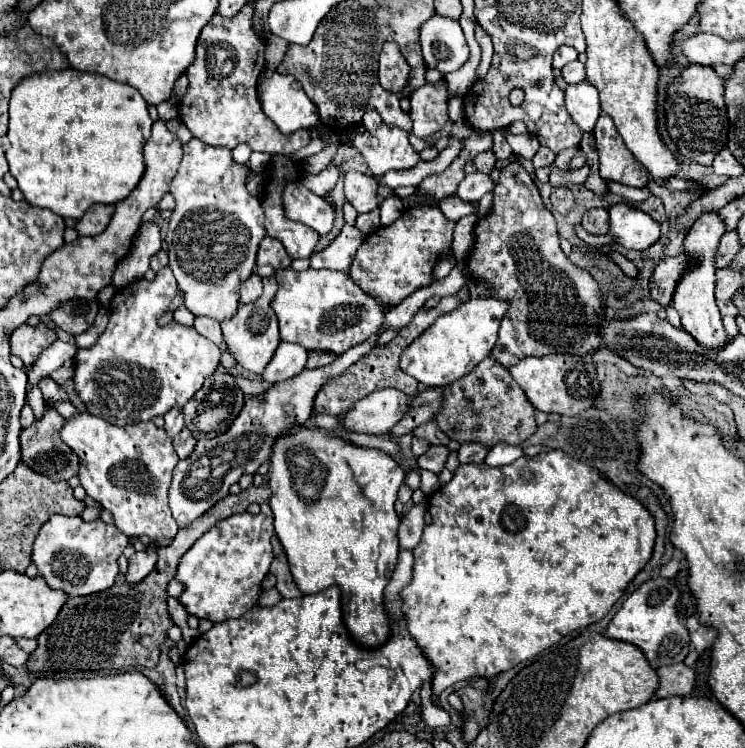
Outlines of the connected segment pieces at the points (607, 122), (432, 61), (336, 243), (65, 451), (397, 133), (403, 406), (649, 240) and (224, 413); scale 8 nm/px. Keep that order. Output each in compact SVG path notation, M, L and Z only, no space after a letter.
M600 113L592 135L596 141L596 149L598 149L598 159L600 159L600 177L604 181L616 181L616 183L630 185L630 187L648 185L650 181L648 175L630 155L612 119L606 113Z
M440 15L430 17L422 25L420 45L426 67L438 69L442 75L460 69L470 55L460 23Z
M344 225L340 235L326 249L310 255L310 267L348 271L362 241L364 241L364 235L362 231L358 231L358 227Z
M46 409L40 419L36 419L30 427L22 429L22 433L20 433L20 445L22 445L20 461L28 463L28 467L32 467L32 471L38 471L40 475L50 477L52 481L68 481L68 479L76 477L76 473L78 473L78 457L58 437L62 423L64 423L64 419L58 415L58 411Z
M384 125L372 133L362 133L341 143L356 147L374 175L384 175L392 169L408 169L422 163L420 155L410 145L408 133L400 127Z
M380 389L360 399L348 413L340 417L340 425L348 431L382 435L398 423L410 407L412 397L396 389Z
M624 203L608 207L610 235L624 249L646 251L660 239L660 223L636 207Z
M214 371L212 375L206 377L206 383L196 391L196 395L184 405L184 423L188 431L194 435L194 439L216 437L222 435L222 431L226 431L232 425L242 405L244 405L244 393L238 387L236 379L230 373Z

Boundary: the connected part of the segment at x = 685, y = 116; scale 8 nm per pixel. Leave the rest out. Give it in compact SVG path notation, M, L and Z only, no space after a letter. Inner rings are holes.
M690 65L682 71L682 77L678 77L666 93L666 103L664 103L664 111L666 111L666 125L668 125L668 133L672 137L672 141L678 147L680 157L684 159L692 159L700 165L710 165L714 161L714 157L726 147L726 133L728 133L728 117L726 117L726 105L724 105L724 85L722 79L714 73L712 67L704 67L704 65Z

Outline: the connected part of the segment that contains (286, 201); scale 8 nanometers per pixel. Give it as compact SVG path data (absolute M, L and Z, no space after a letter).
M290 181L284 187L282 193L282 205L284 205L284 215L292 221L304 223L318 231L320 235L330 233L332 221L334 221L334 209L332 205L306 189L300 181Z

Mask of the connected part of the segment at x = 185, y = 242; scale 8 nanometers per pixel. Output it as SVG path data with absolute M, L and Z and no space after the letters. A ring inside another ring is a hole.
M198 139L184 145L182 163L170 185L176 209L170 217L166 243L170 267L192 315L230 319L240 305L240 285L252 275L256 251L266 233L262 205L246 189L248 173L250 167L236 163L226 147L212 147Z

